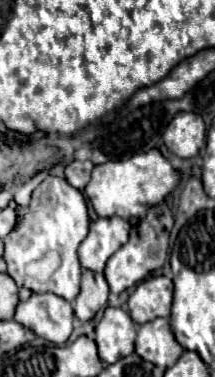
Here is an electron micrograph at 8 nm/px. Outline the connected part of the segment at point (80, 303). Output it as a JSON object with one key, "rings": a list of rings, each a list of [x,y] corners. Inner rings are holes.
{"rings":[[[83,270],[81,274],[81,292],[75,298],[75,316],[83,322],[91,320],[101,308],[107,308],[107,296],[109,286],[105,282],[105,276],[99,272]]]}

